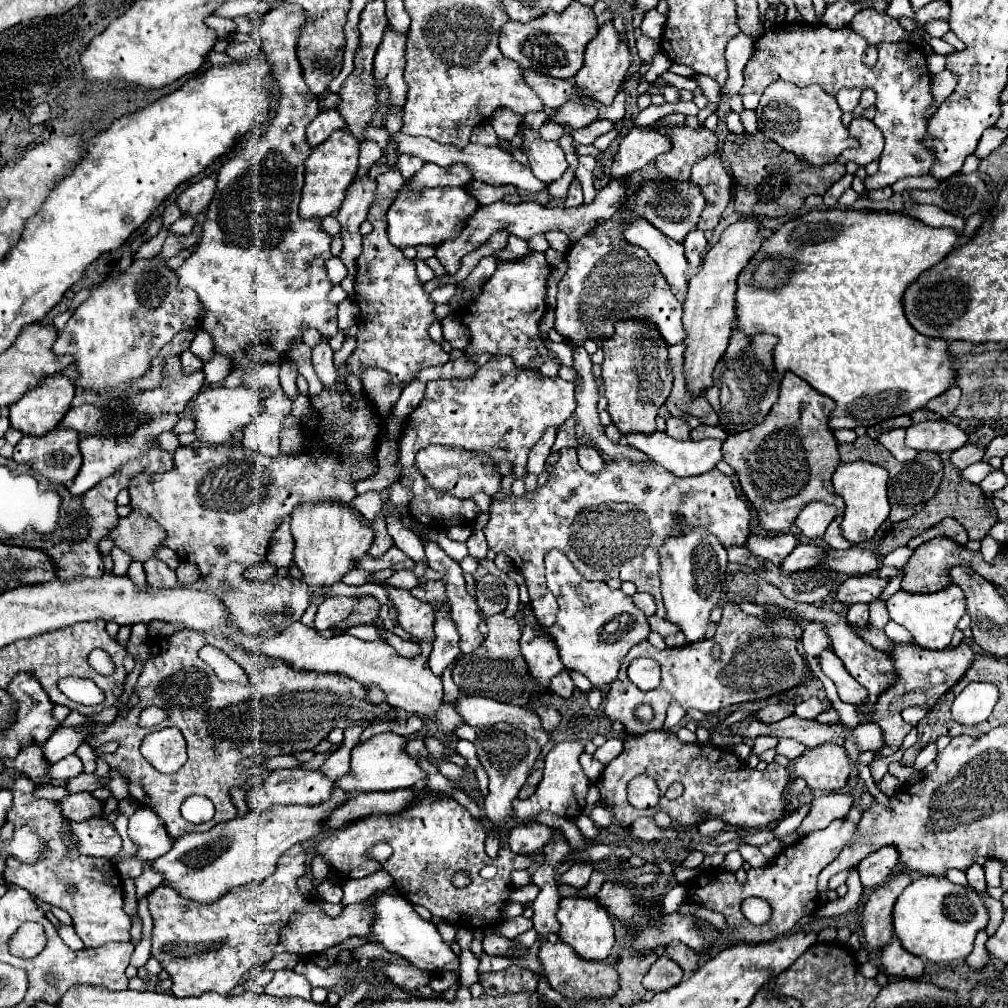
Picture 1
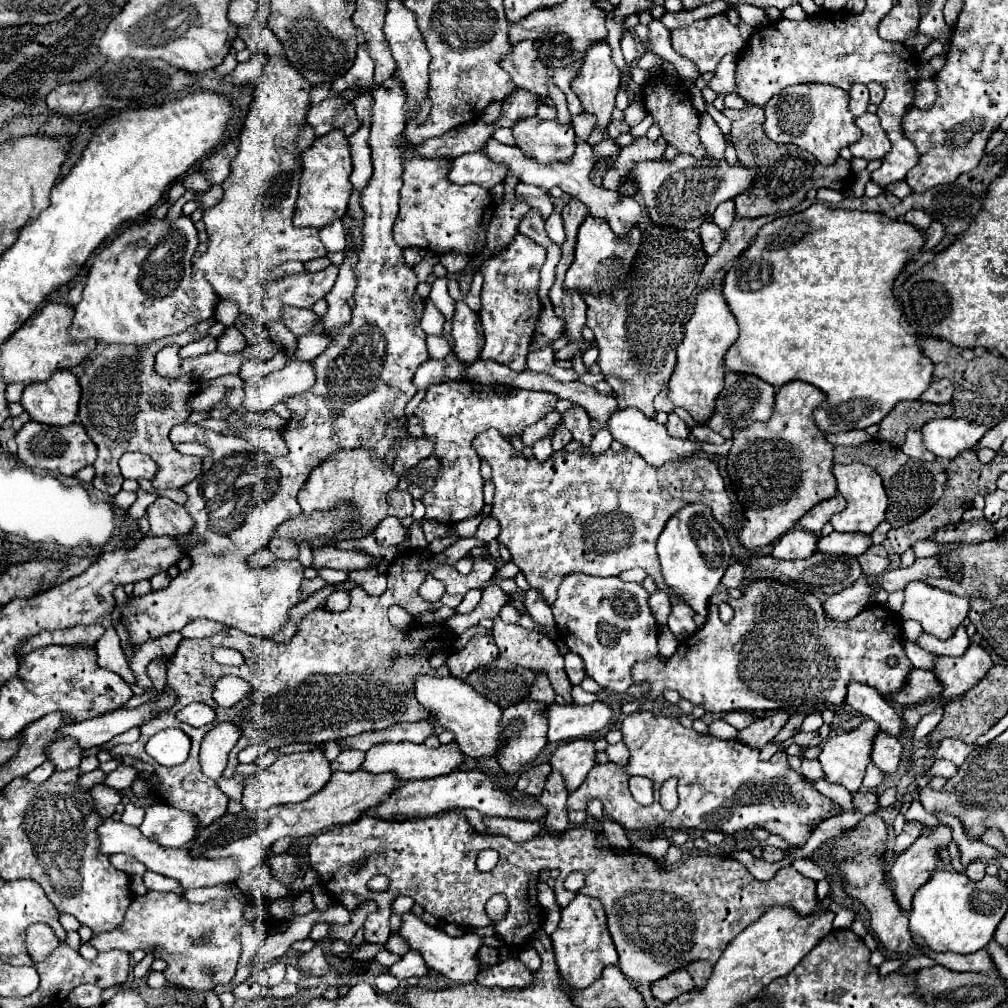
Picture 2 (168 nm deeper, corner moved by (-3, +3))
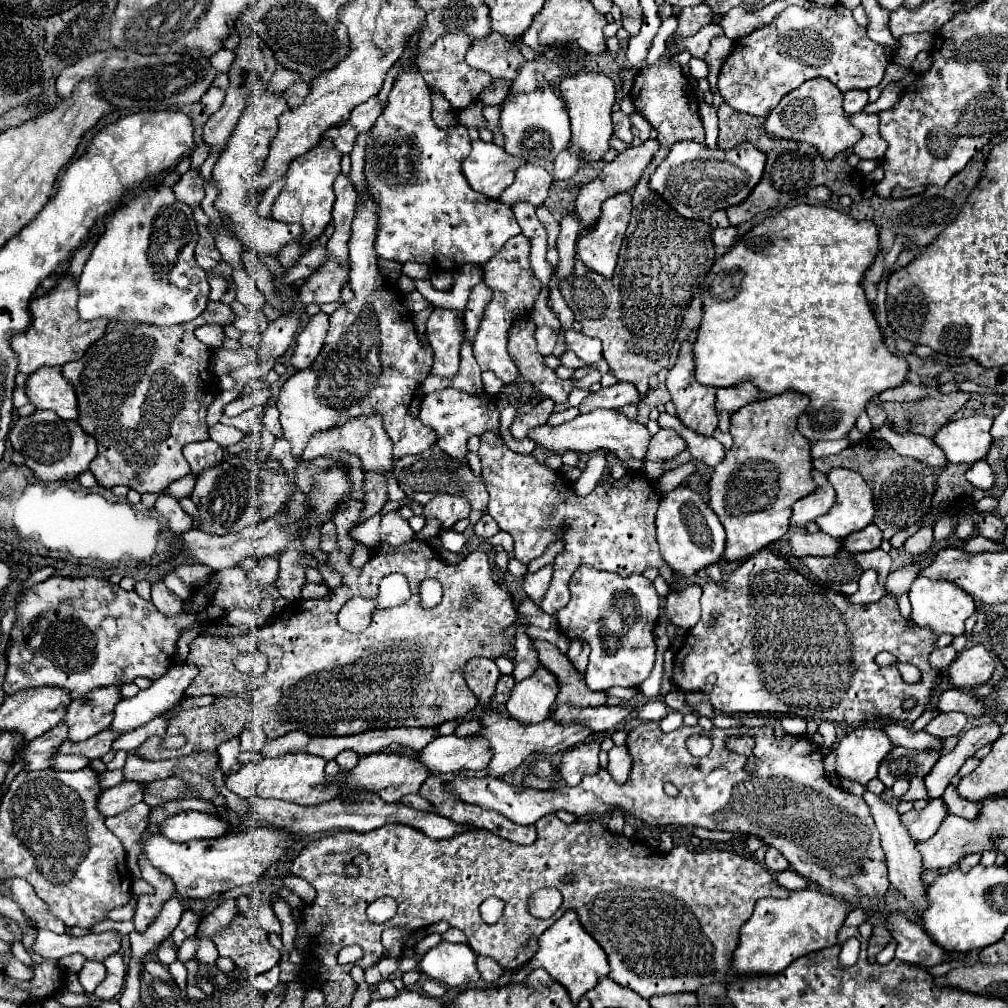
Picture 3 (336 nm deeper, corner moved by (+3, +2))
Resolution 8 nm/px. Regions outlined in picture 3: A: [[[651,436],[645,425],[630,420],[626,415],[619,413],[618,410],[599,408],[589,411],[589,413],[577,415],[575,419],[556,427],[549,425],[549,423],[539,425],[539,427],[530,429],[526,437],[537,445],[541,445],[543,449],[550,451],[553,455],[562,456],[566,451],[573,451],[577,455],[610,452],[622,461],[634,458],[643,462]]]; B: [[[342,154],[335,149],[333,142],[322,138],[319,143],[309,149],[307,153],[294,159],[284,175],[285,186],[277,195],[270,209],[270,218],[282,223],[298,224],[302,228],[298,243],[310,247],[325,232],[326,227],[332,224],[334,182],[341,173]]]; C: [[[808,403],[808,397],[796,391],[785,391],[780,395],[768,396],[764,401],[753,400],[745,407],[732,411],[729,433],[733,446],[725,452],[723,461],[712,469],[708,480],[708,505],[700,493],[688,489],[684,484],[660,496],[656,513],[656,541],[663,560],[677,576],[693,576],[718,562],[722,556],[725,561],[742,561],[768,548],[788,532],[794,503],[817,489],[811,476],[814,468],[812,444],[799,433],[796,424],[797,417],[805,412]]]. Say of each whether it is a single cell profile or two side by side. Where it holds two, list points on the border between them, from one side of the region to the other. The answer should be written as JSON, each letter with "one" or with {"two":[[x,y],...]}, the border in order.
{"A":"one","B":"one","C":{"two":[[708,504],[718,518],[725,534],[722,555]]}}

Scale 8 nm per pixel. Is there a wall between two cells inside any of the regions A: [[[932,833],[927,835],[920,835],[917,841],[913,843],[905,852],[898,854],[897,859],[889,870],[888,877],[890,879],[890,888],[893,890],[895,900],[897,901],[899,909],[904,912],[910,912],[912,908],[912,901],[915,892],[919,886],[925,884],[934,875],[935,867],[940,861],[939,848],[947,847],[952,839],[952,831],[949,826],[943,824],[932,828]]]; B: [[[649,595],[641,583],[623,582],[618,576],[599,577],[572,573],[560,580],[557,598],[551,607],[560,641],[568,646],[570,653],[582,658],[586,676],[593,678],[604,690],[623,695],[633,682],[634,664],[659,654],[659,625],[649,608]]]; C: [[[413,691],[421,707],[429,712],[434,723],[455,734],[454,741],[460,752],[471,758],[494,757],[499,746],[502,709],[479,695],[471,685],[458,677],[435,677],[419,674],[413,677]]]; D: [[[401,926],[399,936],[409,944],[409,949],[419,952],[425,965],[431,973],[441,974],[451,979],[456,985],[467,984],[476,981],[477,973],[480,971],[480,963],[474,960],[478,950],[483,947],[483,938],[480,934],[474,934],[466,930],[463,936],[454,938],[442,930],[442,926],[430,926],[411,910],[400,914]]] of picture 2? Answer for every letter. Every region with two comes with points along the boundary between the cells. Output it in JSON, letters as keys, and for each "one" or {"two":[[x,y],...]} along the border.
{"A":"one","B":"one","C":"one","D":"one"}

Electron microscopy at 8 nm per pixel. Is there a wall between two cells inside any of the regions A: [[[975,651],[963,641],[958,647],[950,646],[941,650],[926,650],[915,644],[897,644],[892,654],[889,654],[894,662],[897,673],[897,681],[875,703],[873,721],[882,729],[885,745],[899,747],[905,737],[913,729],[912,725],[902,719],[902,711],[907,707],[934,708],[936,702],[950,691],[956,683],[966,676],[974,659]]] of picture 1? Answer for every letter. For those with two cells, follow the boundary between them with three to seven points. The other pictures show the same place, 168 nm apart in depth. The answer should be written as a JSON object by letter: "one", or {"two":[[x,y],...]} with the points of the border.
{"A":"one"}

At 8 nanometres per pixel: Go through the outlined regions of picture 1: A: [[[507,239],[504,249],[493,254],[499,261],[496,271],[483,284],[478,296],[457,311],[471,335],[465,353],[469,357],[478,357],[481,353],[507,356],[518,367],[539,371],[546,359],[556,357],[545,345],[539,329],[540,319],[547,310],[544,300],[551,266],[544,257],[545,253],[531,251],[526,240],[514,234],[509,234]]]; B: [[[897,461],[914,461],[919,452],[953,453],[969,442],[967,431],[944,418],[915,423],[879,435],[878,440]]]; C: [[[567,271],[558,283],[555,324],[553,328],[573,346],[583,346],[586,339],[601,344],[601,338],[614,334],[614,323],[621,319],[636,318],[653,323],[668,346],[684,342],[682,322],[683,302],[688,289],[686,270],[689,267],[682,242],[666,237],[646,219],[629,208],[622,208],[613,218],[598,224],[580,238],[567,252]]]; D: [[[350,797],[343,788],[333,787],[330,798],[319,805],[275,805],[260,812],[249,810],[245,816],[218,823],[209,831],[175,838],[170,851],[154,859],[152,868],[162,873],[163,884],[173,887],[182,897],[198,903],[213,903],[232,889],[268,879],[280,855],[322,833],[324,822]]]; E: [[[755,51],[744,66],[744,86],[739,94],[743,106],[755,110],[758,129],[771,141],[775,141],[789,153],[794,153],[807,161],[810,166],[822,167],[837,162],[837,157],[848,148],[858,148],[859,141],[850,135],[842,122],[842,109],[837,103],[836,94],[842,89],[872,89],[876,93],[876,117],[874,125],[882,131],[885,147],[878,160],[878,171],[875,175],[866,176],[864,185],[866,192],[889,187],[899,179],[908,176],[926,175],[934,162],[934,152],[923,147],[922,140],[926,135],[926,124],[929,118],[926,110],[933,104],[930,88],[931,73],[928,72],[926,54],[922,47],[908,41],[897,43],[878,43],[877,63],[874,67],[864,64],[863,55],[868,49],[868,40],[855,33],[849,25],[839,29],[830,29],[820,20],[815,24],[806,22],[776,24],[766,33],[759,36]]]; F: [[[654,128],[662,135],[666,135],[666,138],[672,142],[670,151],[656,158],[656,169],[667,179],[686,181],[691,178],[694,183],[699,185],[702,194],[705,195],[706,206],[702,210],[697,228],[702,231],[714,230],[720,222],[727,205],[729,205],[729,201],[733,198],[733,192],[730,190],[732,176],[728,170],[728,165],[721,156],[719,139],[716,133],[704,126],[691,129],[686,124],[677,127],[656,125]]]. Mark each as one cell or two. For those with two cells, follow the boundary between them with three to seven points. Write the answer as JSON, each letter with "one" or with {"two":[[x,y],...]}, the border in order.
{"A":{"two":[[530,251],[519,258],[501,260],[499,262]]},"B":{"two":[[906,428],[904,442],[911,448],[919,451]]},"C":{"two":[[638,216],[622,224],[621,236],[646,252],[682,302]]},"D":"one","E":{"two":[[834,96],[814,83],[801,87],[779,79],[774,81],[761,94],[755,110]]},"F":{"two":[[719,150],[717,149],[714,152],[701,156],[691,166],[691,177]]}}

